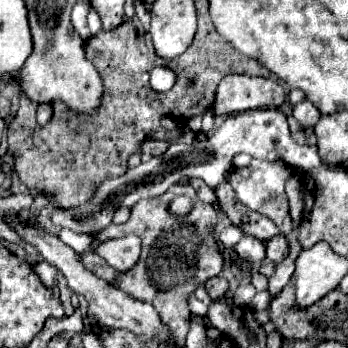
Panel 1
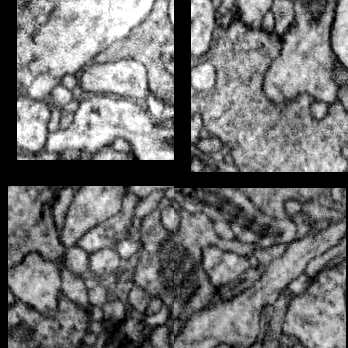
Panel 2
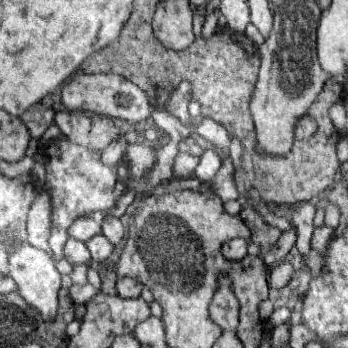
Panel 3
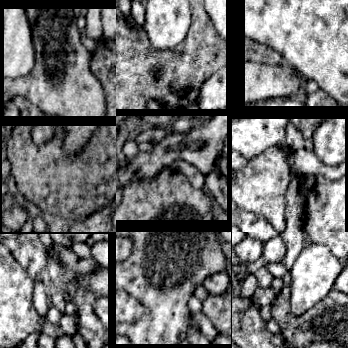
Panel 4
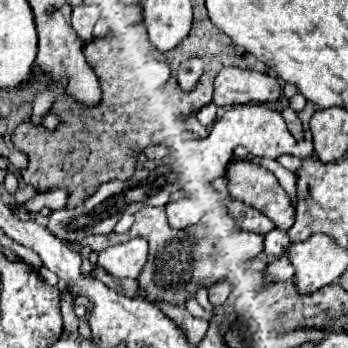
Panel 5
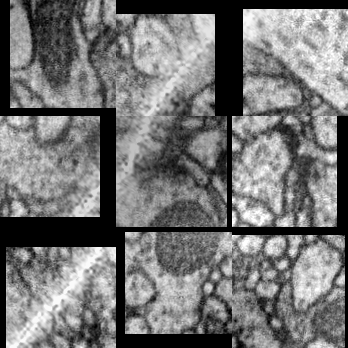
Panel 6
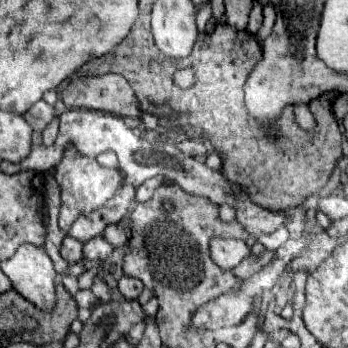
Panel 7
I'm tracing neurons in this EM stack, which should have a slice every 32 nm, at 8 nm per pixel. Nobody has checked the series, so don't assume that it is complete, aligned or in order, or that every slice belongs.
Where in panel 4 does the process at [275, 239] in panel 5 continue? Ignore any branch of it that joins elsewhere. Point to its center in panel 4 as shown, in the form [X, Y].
[275, 250]

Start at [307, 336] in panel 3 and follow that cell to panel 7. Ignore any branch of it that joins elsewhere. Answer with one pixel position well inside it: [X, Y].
[290, 344]

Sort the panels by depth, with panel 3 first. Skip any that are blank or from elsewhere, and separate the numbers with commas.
3, 6, 4, 7, 1, 2, 5

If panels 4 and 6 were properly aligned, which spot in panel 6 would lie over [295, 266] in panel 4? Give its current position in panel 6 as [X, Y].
[297, 261]

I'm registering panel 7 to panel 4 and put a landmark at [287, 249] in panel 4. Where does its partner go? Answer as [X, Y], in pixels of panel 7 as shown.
[60, 249]

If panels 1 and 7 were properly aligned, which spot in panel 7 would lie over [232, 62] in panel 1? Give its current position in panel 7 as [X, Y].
[115, 62]

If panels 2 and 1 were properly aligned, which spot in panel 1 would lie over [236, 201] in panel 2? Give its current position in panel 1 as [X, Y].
[108, 188]

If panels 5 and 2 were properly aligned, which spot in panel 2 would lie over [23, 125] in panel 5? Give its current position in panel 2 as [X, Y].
[343, 117]

